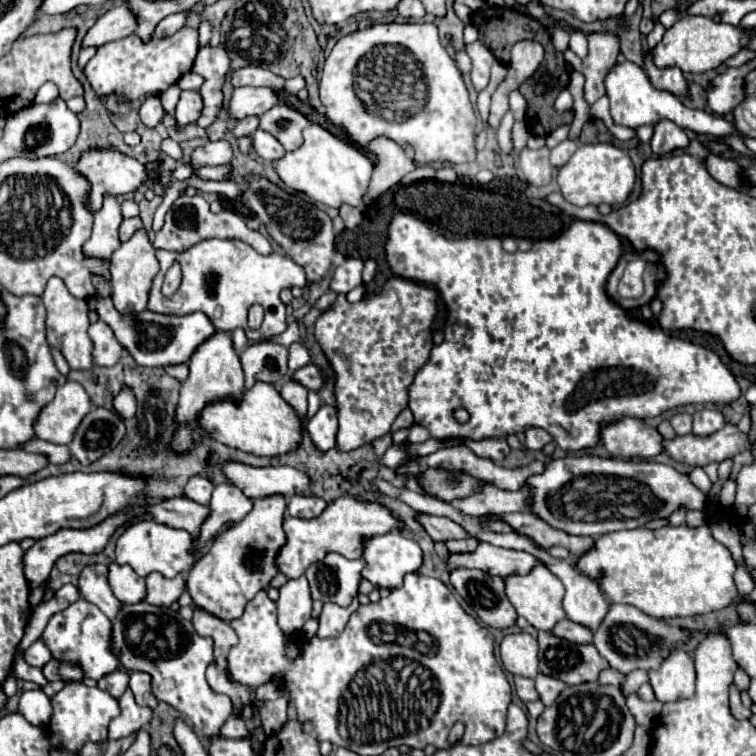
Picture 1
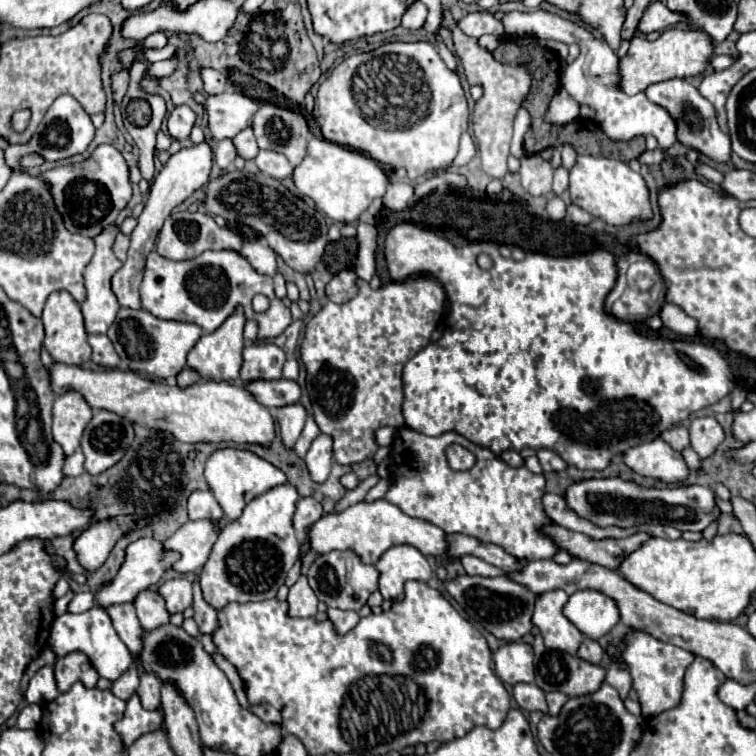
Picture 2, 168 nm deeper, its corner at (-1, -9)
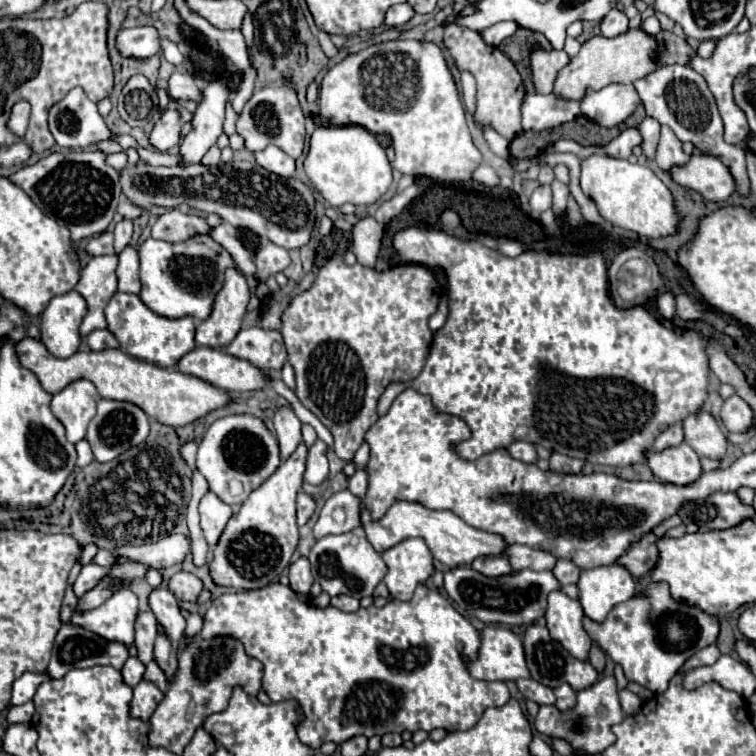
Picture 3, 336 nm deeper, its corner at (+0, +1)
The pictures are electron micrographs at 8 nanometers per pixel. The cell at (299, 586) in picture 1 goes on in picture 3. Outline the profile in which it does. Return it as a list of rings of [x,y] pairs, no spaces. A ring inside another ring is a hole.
[[[299,558],[289,566],[289,582],[291,582],[291,590],[299,592],[303,596],[309,596],[309,588],[313,584],[313,576],[311,576],[311,568],[309,568],[309,560],[307,558]]]

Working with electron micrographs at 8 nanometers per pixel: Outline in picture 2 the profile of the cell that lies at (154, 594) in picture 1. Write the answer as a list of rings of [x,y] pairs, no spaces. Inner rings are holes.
[[[184,578],[166,580],[158,588],[158,594],[166,600],[166,610],[170,614],[184,612],[192,604],[192,582],[184,580]]]

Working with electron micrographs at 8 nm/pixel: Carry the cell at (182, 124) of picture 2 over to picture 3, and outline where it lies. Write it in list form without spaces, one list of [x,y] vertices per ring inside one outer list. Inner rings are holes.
[[[167,108],[161,118],[157,120],[157,124],[153,126],[151,134],[149,134],[149,144],[155,148],[155,150],[161,150],[161,152],[167,152],[171,150],[173,146],[179,144],[181,136],[181,116],[177,110],[173,108]]]

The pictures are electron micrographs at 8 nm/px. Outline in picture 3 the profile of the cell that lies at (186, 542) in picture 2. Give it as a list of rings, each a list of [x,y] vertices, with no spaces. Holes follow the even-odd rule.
[[[183,534],[165,536],[153,544],[143,546],[117,546],[113,550],[115,558],[125,558],[127,562],[145,564],[151,568],[171,568],[179,564],[189,552],[189,544]]]

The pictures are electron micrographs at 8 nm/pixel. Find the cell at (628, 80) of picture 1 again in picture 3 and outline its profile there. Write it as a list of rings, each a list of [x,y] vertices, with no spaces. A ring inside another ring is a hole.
[[[609,84],[607,88],[603,88],[599,92],[589,90],[585,100],[581,102],[581,112],[587,118],[591,118],[595,124],[611,128],[611,126],[621,124],[627,116],[631,116],[635,112],[637,104],[639,104],[639,96],[637,96],[637,92],[635,92],[635,88],[631,84]]]

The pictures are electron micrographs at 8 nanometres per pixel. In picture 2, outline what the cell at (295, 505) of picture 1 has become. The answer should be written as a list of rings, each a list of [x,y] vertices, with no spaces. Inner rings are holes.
[[[300,498],[296,504],[296,512],[294,512],[294,530],[298,538],[302,538],[308,526],[312,526],[322,516],[324,516],[324,510],[320,502],[316,502],[314,498]]]

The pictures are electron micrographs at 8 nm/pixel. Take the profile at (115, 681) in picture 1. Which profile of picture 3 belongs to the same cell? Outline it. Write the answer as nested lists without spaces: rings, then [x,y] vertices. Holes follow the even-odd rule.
[[[131,656],[131,658],[125,662],[123,670],[121,670],[123,680],[125,680],[125,684],[129,684],[129,686],[137,686],[137,684],[143,680],[143,672],[145,672],[145,664],[143,664],[137,656]]]

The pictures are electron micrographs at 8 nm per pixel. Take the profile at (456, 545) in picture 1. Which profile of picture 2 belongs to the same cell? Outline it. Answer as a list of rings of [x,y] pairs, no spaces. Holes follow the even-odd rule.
[[[462,556],[460,558],[466,574],[470,576],[500,576],[502,570],[500,568],[494,568],[492,564],[476,558],[476,556]]]

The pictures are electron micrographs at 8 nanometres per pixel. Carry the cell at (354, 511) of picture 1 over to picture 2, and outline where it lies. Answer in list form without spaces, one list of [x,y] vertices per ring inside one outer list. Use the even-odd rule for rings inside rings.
[[[376,500],[376,502],[358,502],[354,506],[348,506],[342,512],[330,512],[322,516],[318,522],[314,522],[308,528],[308,550],[302,554],[302,574],[308,574],[312,562],[320,554],[328,554],[332,550],[352,550],[362,562],[374,564],[382,552],[386,552],[390,546],[396,544],[410,544],[416,546],[422,554],[432,556],[446,556],[446,542],[444,532],[426,522],[406,516],[398,506],[390,504],[388,500]]]

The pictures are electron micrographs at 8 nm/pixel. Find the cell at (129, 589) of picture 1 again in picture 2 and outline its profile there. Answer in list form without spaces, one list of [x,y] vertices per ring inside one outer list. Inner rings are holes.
[[[142,590],[140,594],[136,594],[134,608],[136,608],[136,616],[140,618],[140,624],[144,630],[154,630],[166,624],[170,618],[162,596],[154,590]]]

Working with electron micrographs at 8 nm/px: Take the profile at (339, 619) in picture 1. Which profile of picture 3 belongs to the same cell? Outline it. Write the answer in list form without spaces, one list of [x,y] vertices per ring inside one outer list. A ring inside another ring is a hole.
[[[339,594],[339,596],[333,596],[331,598],[331,606],[343,610],[343,612],[355,612],[359,608],[359,600],[353,598],[353,596],[345,596],[345,594]]]

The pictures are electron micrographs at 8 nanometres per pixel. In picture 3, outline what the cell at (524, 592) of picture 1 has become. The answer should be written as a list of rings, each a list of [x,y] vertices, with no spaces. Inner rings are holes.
[[[561,590],[551,592],[545,618],[551,638],[557,640],[567,652],[571,652],[571,656],[587,660],[587,652],[591,650],[593,640],[583,630],[583,608],[579,600],[565,596]]]

